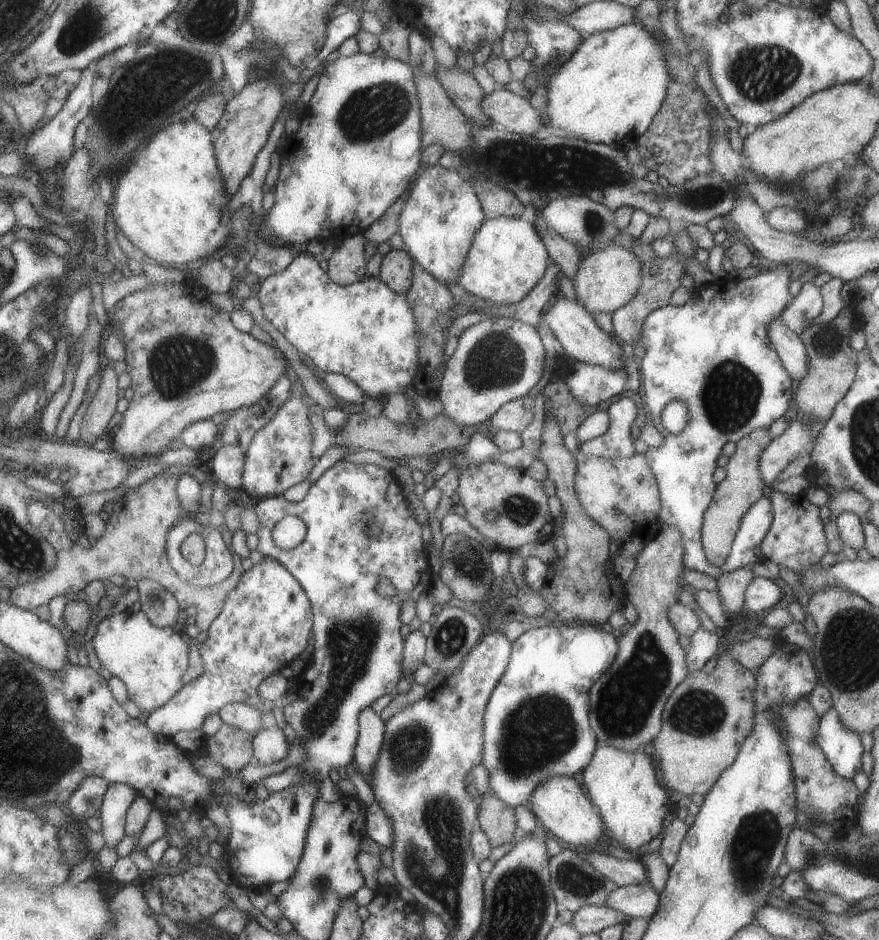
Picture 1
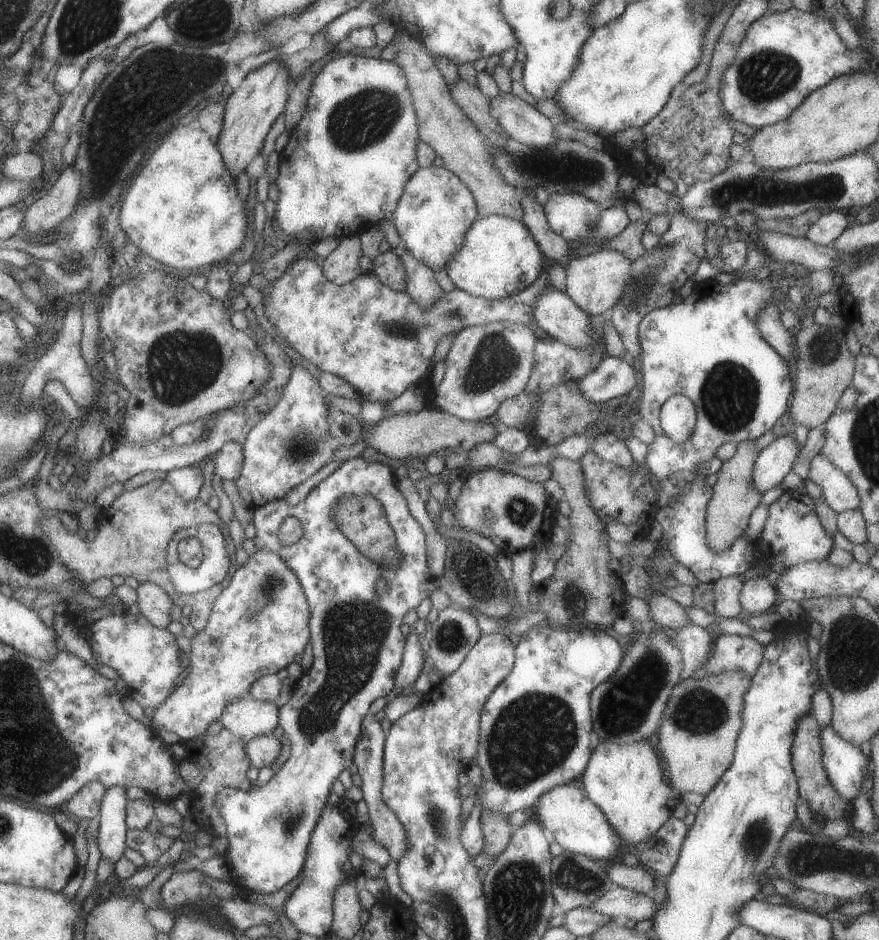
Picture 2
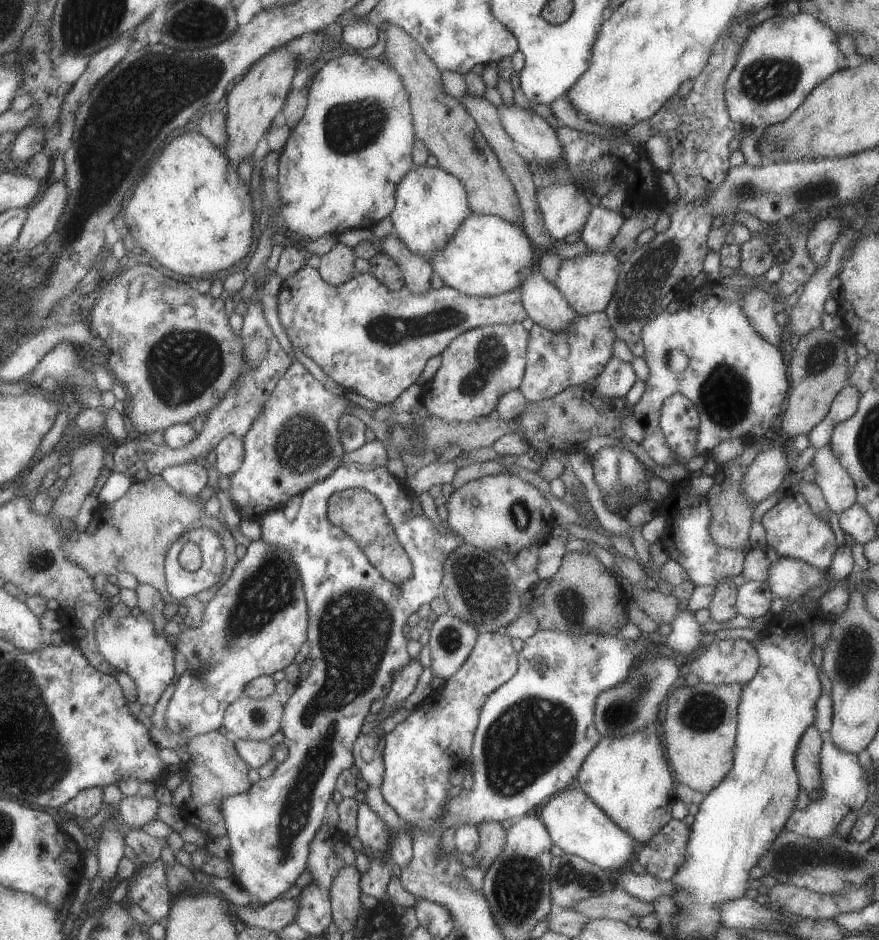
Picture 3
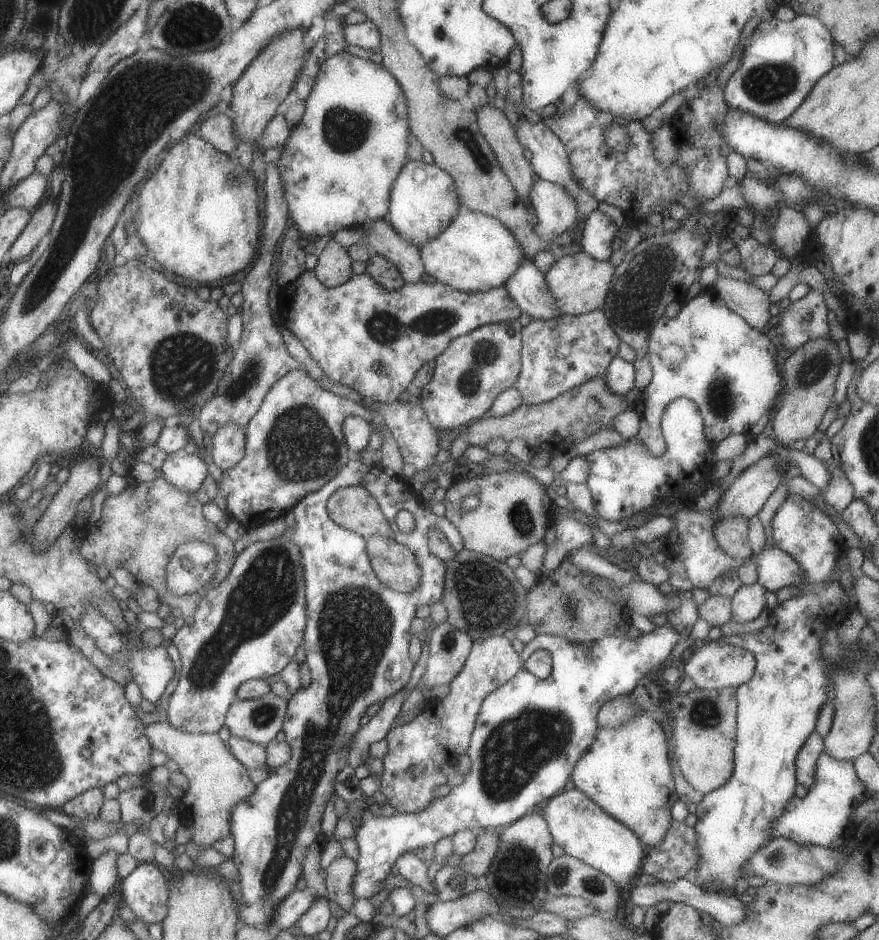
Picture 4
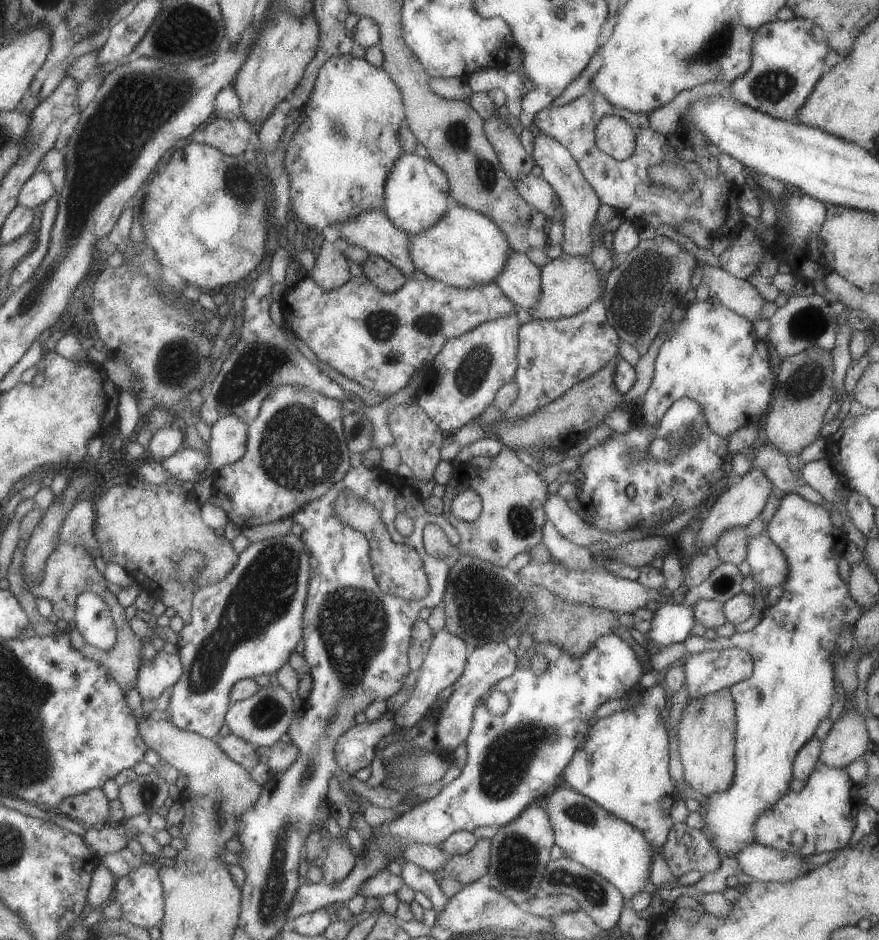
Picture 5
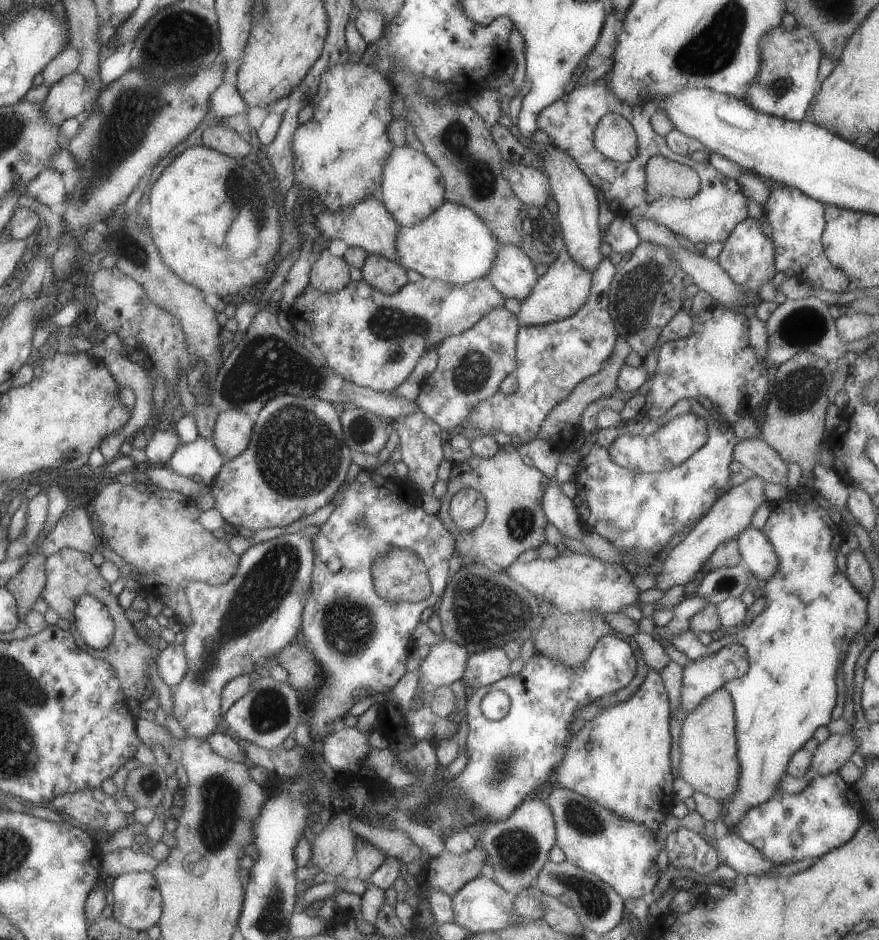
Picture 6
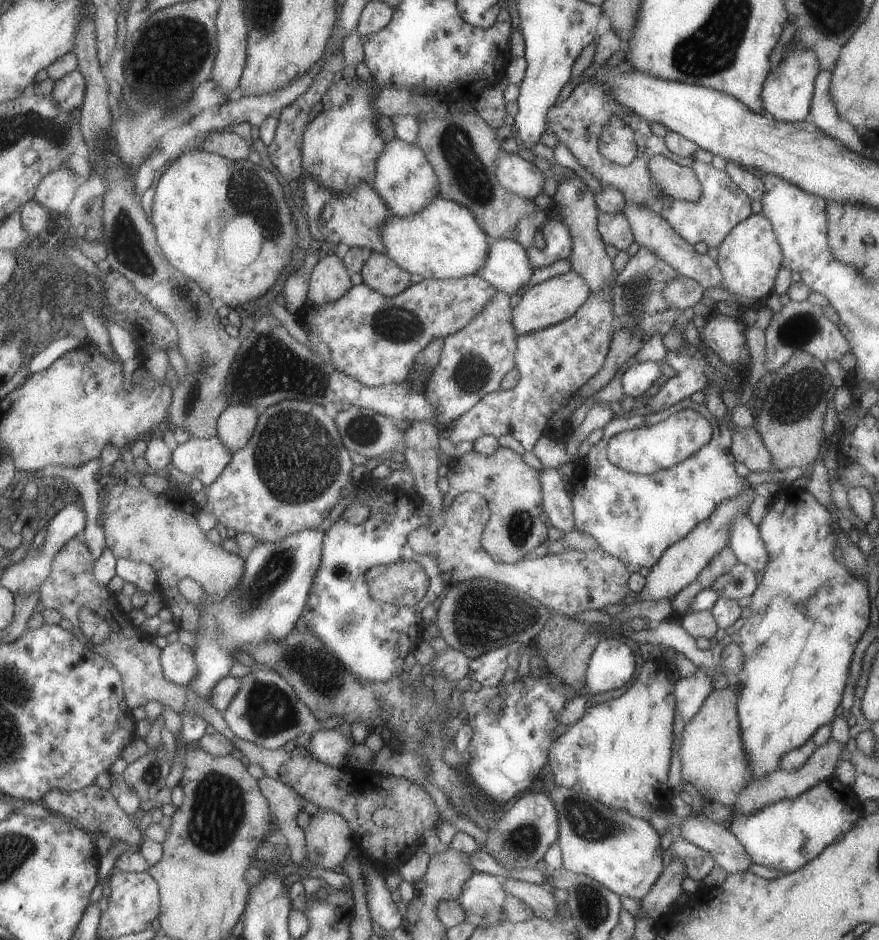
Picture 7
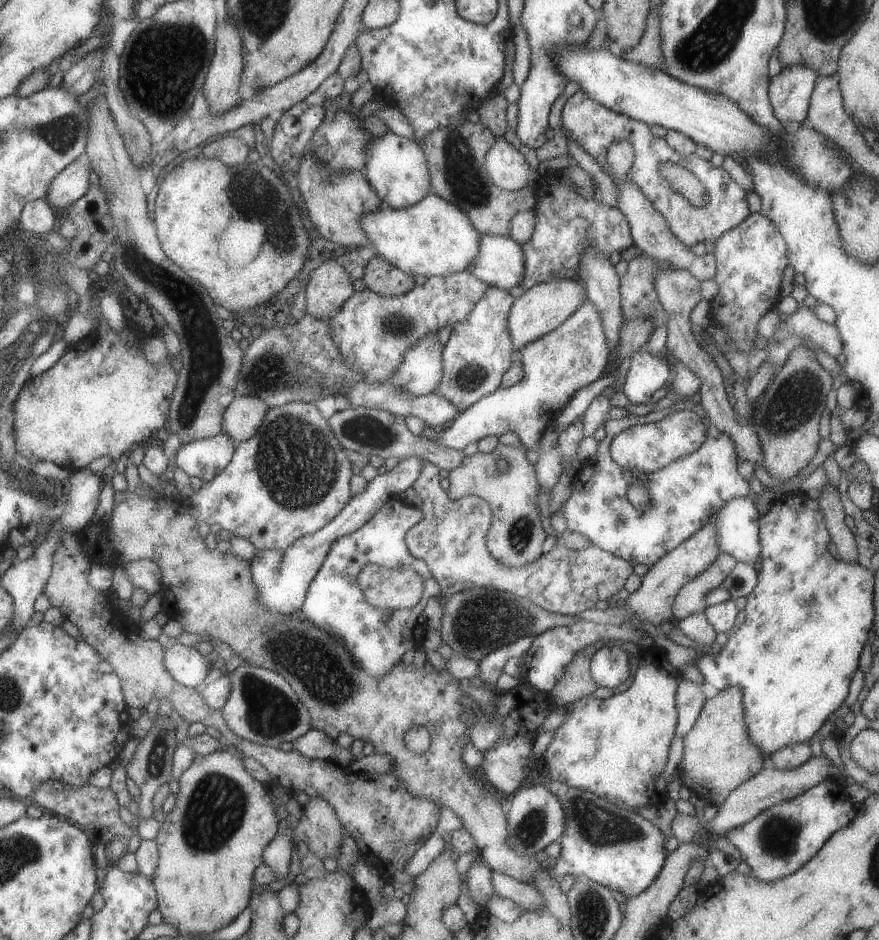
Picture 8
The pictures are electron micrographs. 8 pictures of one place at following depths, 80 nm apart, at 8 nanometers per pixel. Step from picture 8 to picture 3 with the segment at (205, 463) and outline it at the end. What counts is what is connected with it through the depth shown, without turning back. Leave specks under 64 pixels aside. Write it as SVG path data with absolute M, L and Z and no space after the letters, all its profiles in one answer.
M191 461L165 467L159 475L175 492L192 497L206 485L207 467L201 461Z

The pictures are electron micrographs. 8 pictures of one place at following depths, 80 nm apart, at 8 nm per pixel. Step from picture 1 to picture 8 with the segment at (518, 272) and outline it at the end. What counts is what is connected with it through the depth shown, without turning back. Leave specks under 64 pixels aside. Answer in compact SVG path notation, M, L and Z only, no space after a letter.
M431 193L425 195L418 203L404 209L392 209L391 207L382 204L375 212L367 213L360 218L360 227L370 240L371 248L373 249L374 254L382 256L382 258L387 260L389 264L396 266L399 270L401 270L401 272L406 272L412 277L415 276L415 274L419 274L419 276L426 276L427 278L444 277L445 275L450 275L451 273L459 271L469 271L471 261L478 252L480 232L477 232L472 227L471 221L468 219L465 212L463 212L459 207L456 207L453 203L450 203L448 200L442 199L441 197Z

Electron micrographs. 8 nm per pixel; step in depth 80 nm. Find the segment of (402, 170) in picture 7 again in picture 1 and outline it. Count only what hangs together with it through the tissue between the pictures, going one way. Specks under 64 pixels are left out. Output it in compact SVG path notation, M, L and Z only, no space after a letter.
M435 164L425 167L411 187L398 216L398 233L413 262L445 285L456 282L475 231L484 220L472 184L457 172Z

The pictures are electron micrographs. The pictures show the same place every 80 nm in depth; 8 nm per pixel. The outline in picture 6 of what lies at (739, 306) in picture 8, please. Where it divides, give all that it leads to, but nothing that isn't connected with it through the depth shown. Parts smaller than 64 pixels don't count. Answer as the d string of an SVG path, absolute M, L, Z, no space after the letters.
M747 217L743 222L736 224L723 243L723 248L715 261L733 282L755 292L762 282L770 284L771 278L776 273L774 246L765 238L757 219Z

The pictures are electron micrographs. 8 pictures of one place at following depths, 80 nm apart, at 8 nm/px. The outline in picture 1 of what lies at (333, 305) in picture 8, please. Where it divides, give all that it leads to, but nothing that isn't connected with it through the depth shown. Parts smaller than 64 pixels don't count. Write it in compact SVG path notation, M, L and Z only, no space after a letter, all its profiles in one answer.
M363 234L348 236L342 240L341 247L332 252L326 271L331 282L345 286L367 278L363 239Z

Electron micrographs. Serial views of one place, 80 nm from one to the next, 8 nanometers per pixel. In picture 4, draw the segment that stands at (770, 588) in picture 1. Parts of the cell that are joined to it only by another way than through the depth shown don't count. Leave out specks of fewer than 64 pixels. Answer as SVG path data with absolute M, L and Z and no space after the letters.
M759 583L741 585L730 598L731 618L733 622L746 623L757 618L766 606L766 588Z

